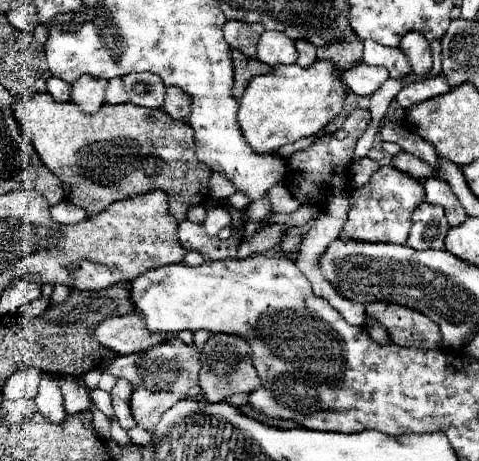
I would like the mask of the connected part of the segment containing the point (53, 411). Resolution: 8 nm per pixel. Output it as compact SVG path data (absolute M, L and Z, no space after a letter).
M43 374L41 386L39 386L39 394L37 394L35 402L37 402L39 412L47 420L51 420L51 422L65 420L67 412L65 412L63 394L59 390L59 376L55 376L55 374Z

